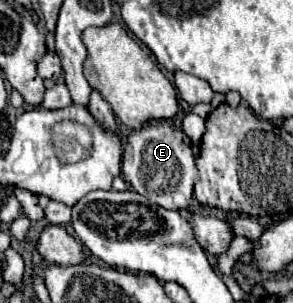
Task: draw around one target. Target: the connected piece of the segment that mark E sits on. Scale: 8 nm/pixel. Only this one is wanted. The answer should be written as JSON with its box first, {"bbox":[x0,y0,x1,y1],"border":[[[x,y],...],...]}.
{"bbox":[123,121,197,211],"border":[[[151,121],[141,129],[135,129],[127,135],[123,147],[123,179],[131,189],[155,205],[165,209],[183,211],[189,207],[193,197],[193,185],[197,181],[195,159],[191,153],[191,139],[177,129],[171,121]]]}

